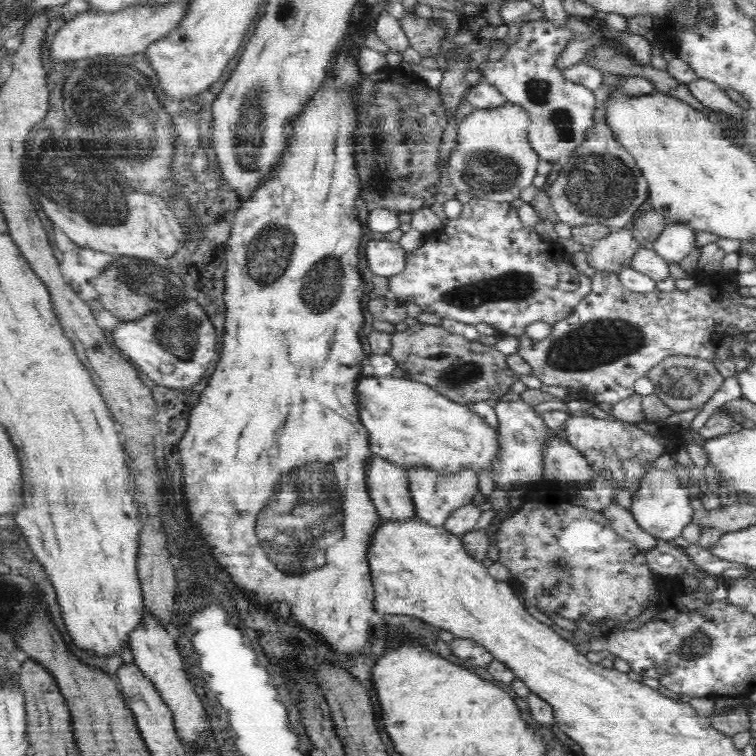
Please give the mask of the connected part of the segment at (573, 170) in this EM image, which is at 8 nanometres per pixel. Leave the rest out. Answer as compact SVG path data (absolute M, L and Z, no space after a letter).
M594 125L587 132L586 142L574 153L567 169L556 183L545 191L560 221L568 227L600 224L610 226L614 230L628 228L638 216L642 204L648 200L648 182L644 179L636 160L622 146L622 143L616 140L610 127Z

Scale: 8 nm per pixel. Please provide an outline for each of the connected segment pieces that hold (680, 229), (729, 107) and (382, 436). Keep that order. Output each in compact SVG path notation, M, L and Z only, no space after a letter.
M672 225L667 227L656 239L652 250L665 264L678 264L695 247L694 231L684 227L684 225Z
M697 78L694 82L687 83L690 92L700 102L706 103L706 106L724 113L730 113L734 119L742 119L741 108L742 104L736 104L728 95L726 90L718 86L714 81L707 78Z
M407 375L401 378L363 376L358 386L358 397L360 397L360 416L362 423L370 431L370 446L374 455L407 472L427 470L439 478L471 472L478 478L484 472L486 474L494 472L494 466L503 457L505 446L498 426L486 421L472 407L450 400L428 385L416 382L412 377Z

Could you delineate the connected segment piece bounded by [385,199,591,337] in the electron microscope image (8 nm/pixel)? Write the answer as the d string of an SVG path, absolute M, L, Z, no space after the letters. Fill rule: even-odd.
M472 199L465 204L462 216L449 219L448 226L443 230L444 236L430 238L408 254L408 266L404 272L389 277L387 300L400 300L406 305L417 304L423 312L434 313L441 319L453 318L472 325L487 322L500 330L502 335L520 337L524 328L532 322L542 319L556 325L565 320L591 291L591 279L584 272L570 262L566 262L566 268L562 268L562 262L554 259L560 252L552 252L553 244L543 243L536 231L522 229L518 212L511 204ZM562 274L568 274L572 282L574 278L578 280L575 291L558 289Z

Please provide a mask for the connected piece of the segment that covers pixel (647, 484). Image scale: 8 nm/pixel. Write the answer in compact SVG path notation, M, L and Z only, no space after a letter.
M654 467L648 470L640 482L638 494L634 494L632 514L636 522L652 536L659 540L669 541L678 536L686 526L693 524L694 508L692 508L692 491L690 483L680 478L676 470Z

